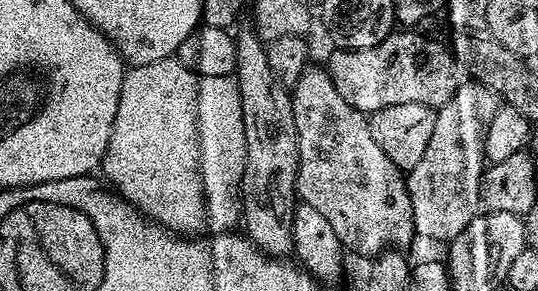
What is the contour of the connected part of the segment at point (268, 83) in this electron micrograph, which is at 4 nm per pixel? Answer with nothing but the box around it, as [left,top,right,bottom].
[233,27,300,257]

